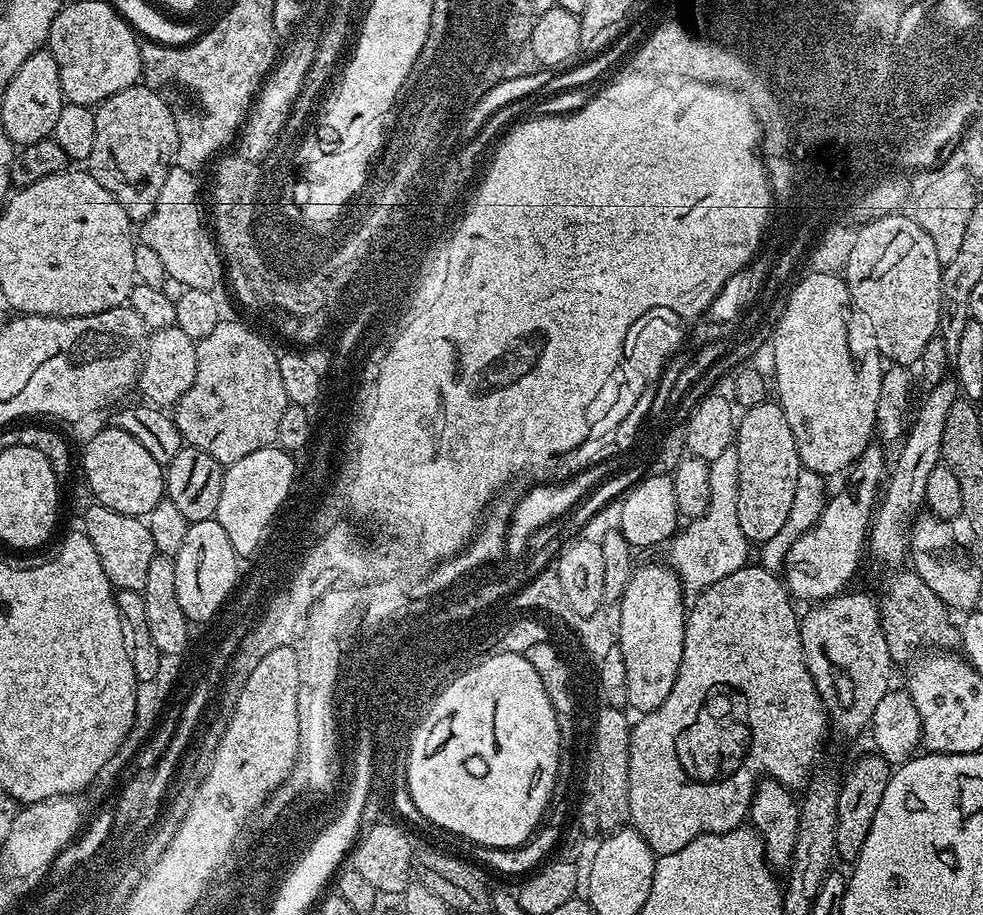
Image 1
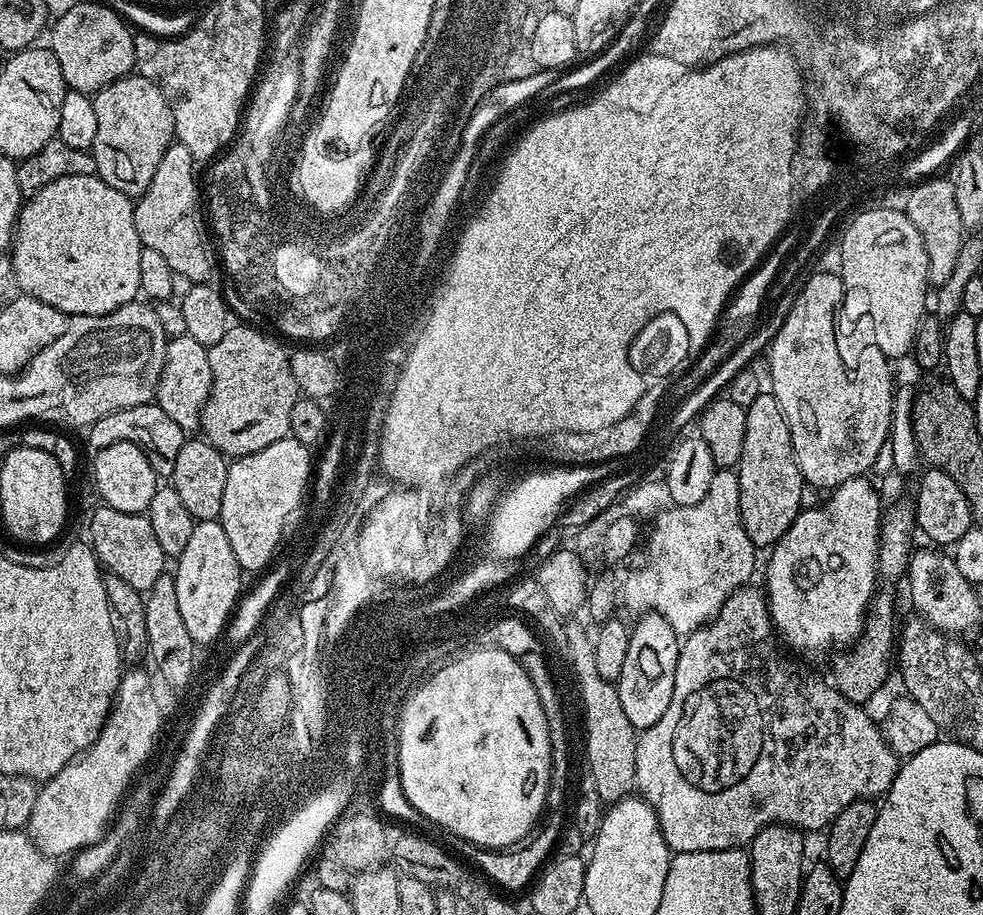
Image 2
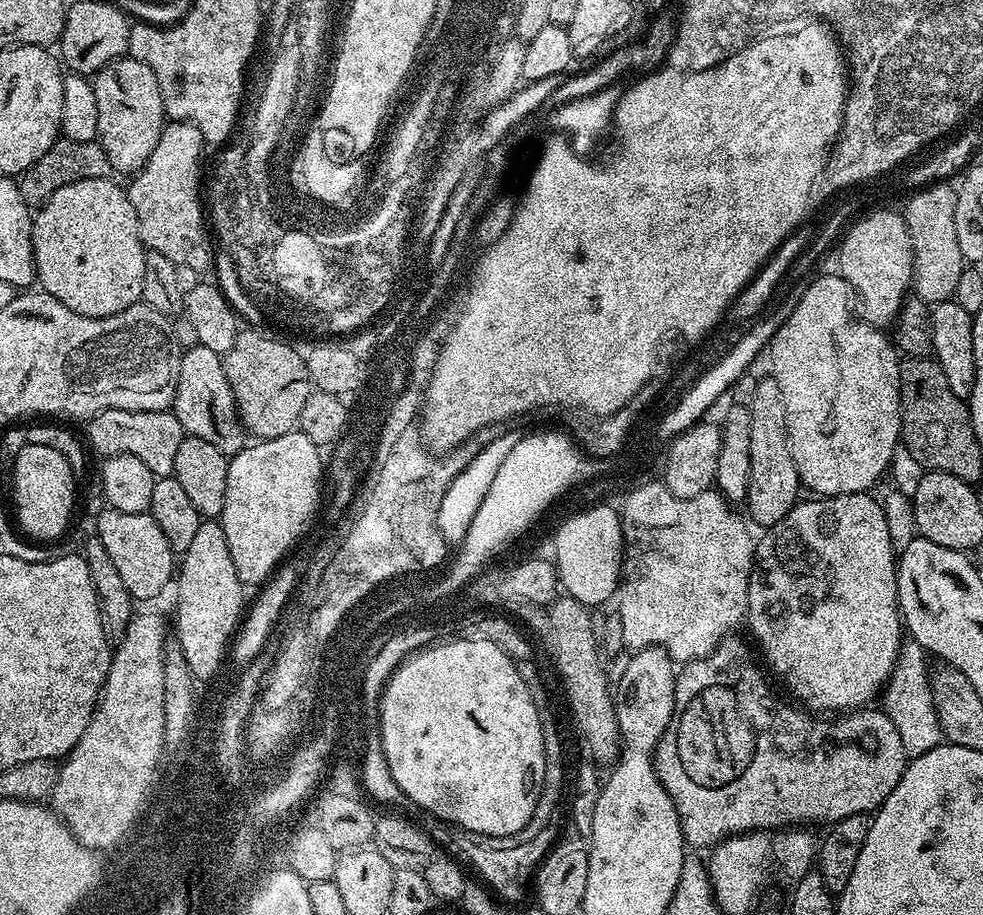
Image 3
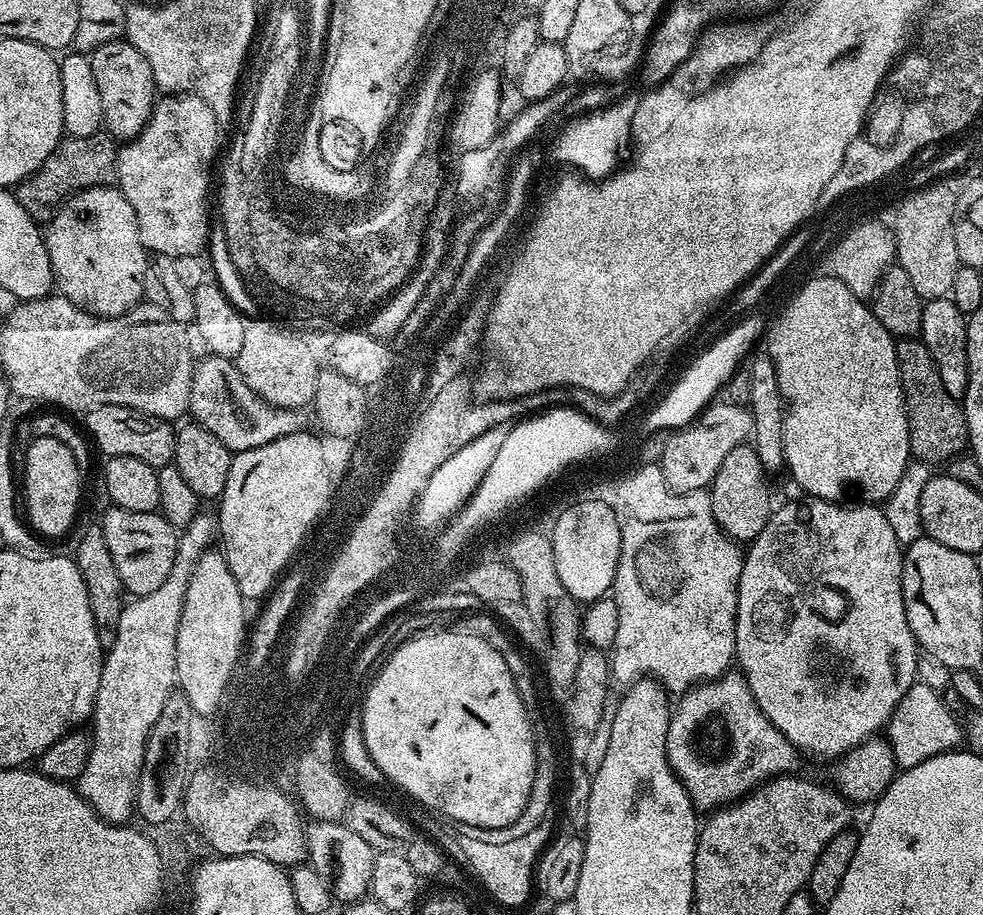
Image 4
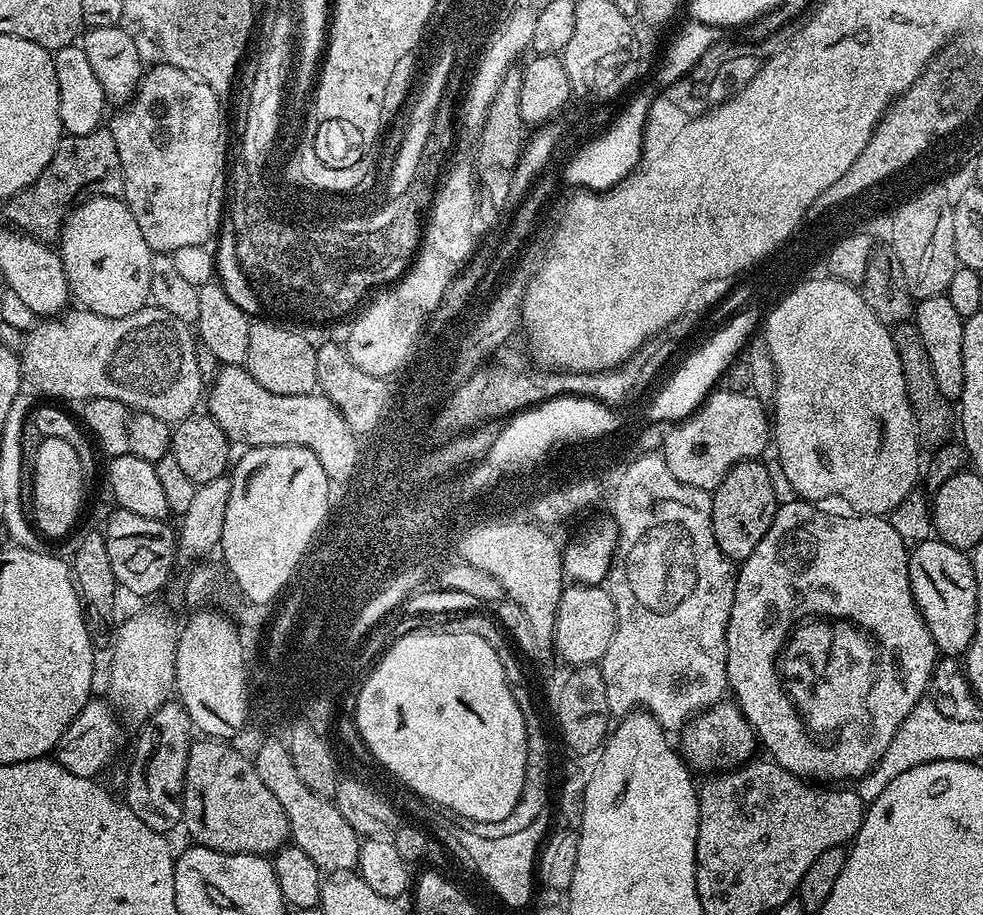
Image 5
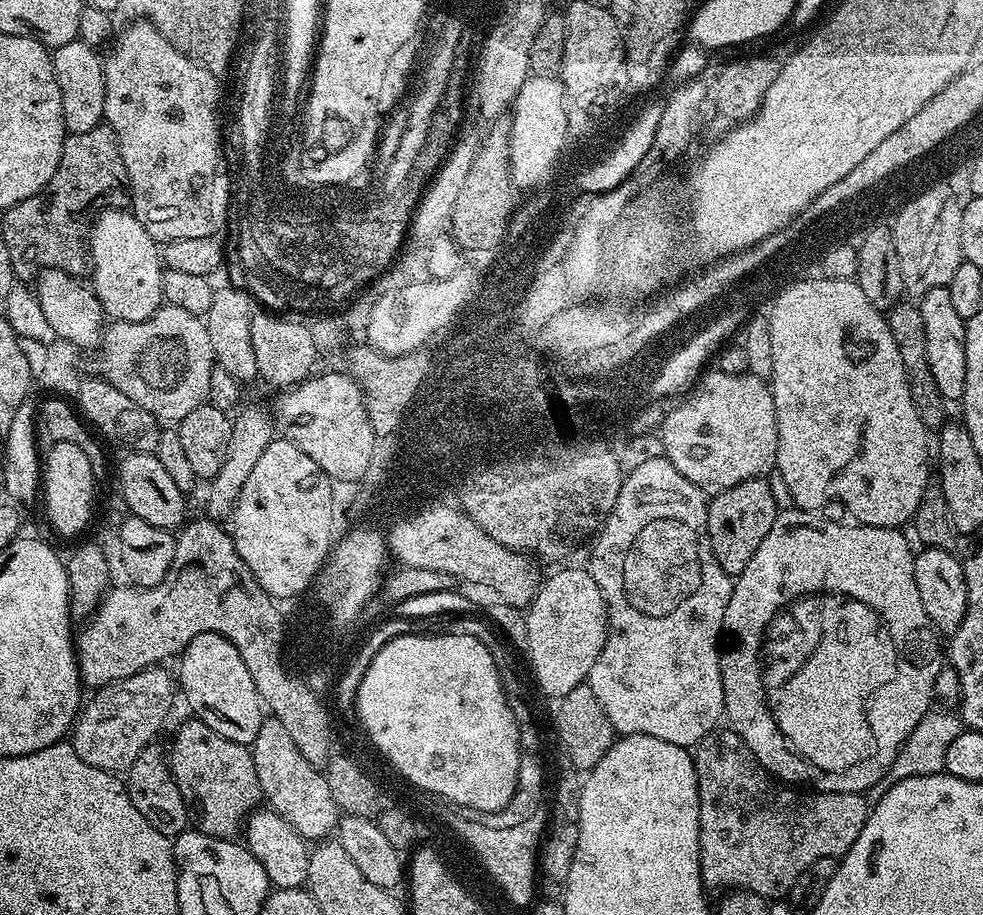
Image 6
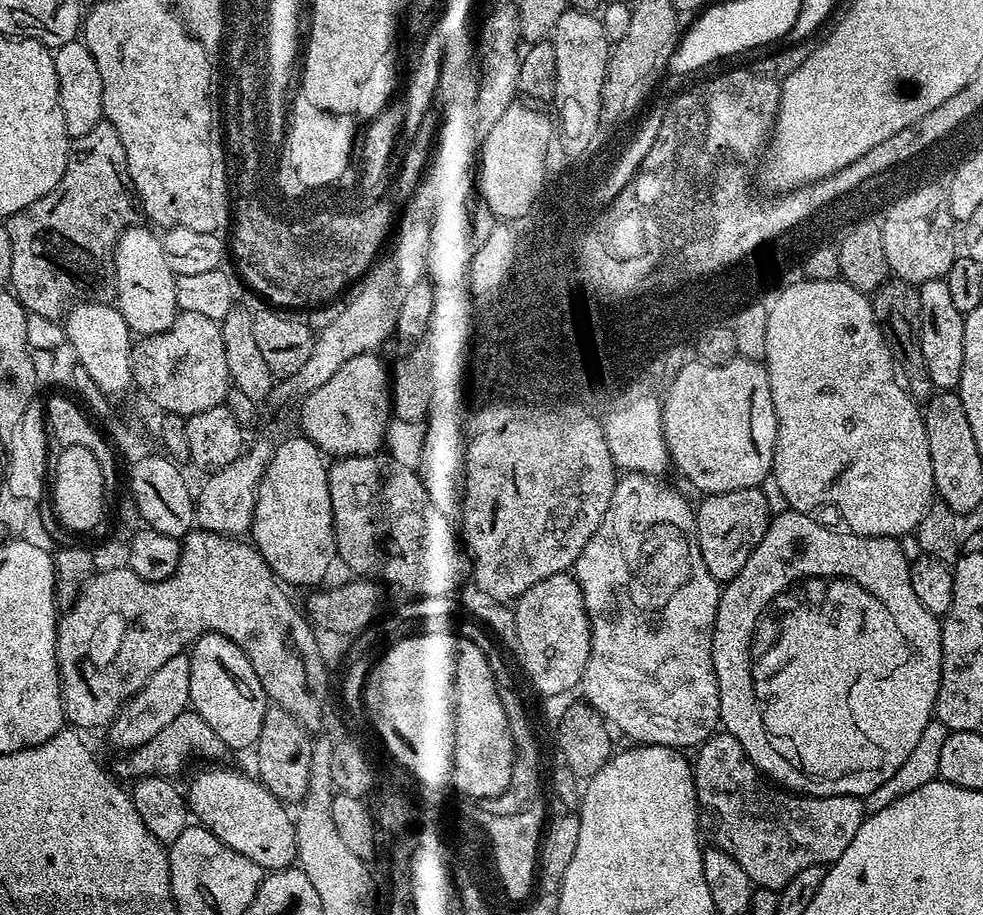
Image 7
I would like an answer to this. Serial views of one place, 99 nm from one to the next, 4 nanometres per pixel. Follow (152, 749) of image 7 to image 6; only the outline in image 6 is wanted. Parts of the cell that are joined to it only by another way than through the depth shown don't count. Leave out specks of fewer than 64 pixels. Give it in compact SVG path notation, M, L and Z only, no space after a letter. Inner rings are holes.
M188 718L188 721L177 730L176 737L172 740L172 752L170 748L166 759L168 769L172 771L172 777L176 780L178 790L188 810L222 810L222 838L239 833L242 828L240 812L251 813L261 803L260 783L258 774L254 770L254 758L249 745L222 738L222 734L210 730L206 722Z

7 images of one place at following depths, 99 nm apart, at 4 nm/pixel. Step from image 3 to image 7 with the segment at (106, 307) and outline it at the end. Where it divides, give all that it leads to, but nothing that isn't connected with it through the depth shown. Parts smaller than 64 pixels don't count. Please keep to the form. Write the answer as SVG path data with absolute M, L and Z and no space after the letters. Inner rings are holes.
M136 227L125 228L116 238L114 307L120 311L122 318L126 318L128 329L137 337L143 338L166 330L174 322L178 314L174 298L177 275L166 262L163 239L151 227Z

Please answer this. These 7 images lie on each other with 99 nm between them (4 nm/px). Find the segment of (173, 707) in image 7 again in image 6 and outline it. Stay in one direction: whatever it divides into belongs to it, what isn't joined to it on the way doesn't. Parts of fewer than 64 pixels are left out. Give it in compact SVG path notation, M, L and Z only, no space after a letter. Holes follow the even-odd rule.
M167 667L145 668L130 678L115 680L91 693L92 701L83 705L70 733L74 754L78 754L82 762L113 774L134 766L134 758L157 739L156 734L172 708L172 695L178 692L173 673L171 676L164 668Z

